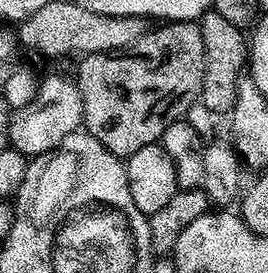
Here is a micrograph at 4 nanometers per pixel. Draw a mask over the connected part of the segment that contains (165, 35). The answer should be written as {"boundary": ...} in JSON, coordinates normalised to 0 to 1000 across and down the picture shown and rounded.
{"boundary":[[[619,77],[549,110],[489,172],[302,205],[284,271],[306,359],[306,447],[317,476],[388,546],[444,575],[478,575],[537,531],[590,524],[627,458],[668,447],[716,381],[743,374],[761,297],[761,136],[724,77]]]}

